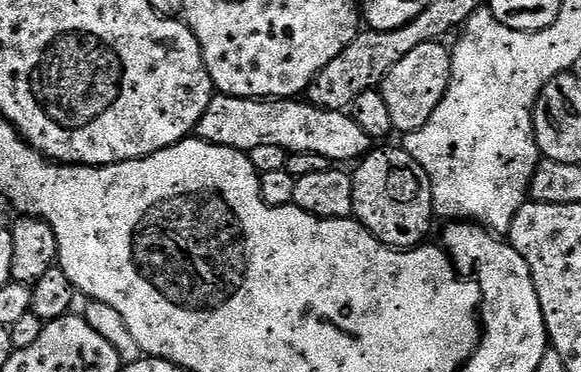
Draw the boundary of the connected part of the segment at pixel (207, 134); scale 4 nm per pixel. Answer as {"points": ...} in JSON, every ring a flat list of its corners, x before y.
{"points":[[212,96,205,115,201,115,198,140,211,145,249,151,253,147,272,145,286,149,288,154,325,155,332,163,358,162,373,148,373,139,346,112,321,109,299,99,248,99,246,97]]}

